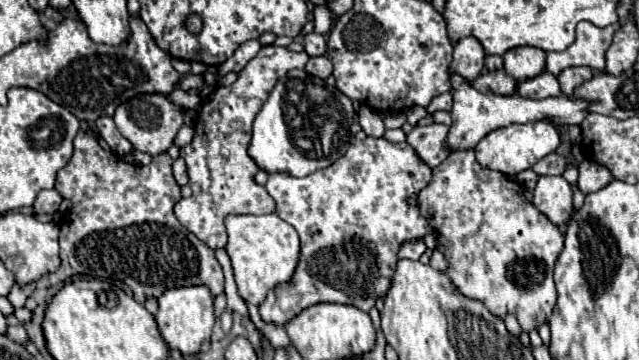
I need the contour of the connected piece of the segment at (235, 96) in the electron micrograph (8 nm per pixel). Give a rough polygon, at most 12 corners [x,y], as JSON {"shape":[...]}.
{"shape":[[268,45],[202,101],[180,149],[178,221],[226,245],[230,213],[274,213],[254,181],[252,123],[308,55]]}

